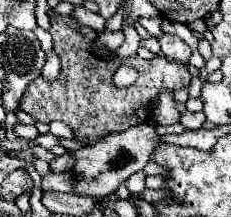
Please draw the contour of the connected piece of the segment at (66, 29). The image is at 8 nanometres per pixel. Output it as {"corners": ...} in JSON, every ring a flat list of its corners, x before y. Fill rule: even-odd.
{"corners":[[51,16,49,32,53,36,55,52,61,58,61,74,55,82,47,82,43,78,33,80,19,106,35,120,41,120,41,116,45,116,45,122,65,122,75,132,75,140,83,142,85,146,99,142,99,138,105,138,111,132,123,132,137,124,145,124,151,116,151,104,163,90,175,90,181,86,189,86,191,82,191,74,183,64,167,60,163,56,155,56,151,60,143,60,139,56,129,60,109,60,93,54,89,50,91,42,95,40,91,38,91,28,77,24,69,16],[121,62,131,64,139,72,139,80,129,88,117,88,113,84,113,74]]}

